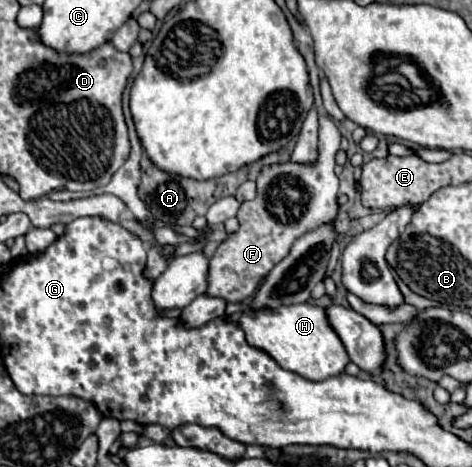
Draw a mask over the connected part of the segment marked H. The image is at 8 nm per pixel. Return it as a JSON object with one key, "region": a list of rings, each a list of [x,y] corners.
{"region":[[[299,303],[299,305],[281,305],[279,309],[259,309],[253,313],[251,307],[245,307],[239,317],[239,327],[247,335],[247,343],[255,349],[263,349],[271,355],[279,367],[299,373],[311,381],[323,381],[333,375],[343,373],[349,363],[349,355],[331,329],[327,315],[321,307]]]}

